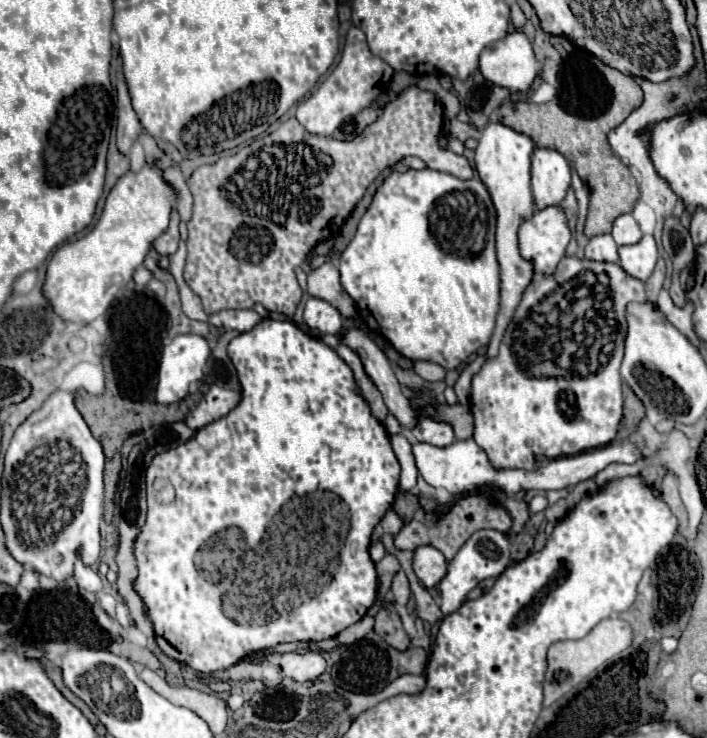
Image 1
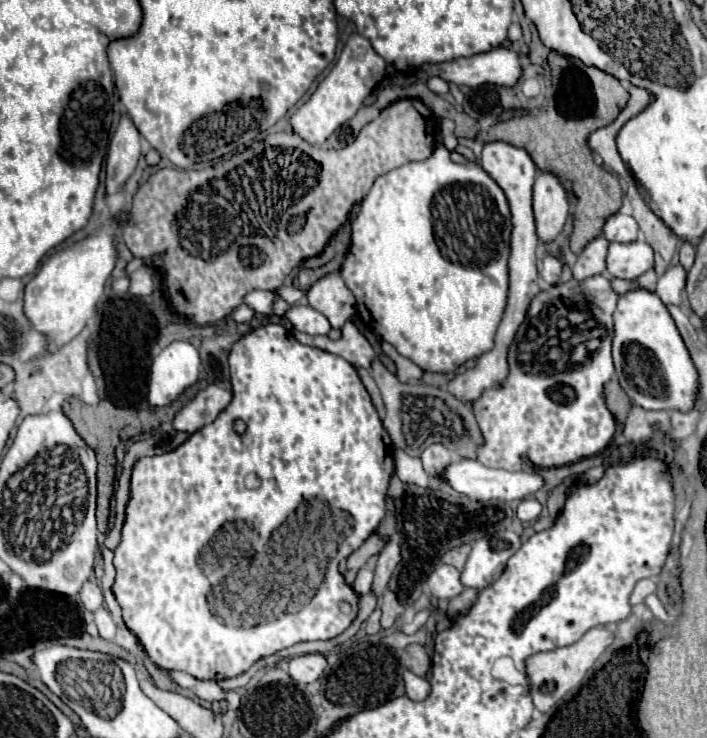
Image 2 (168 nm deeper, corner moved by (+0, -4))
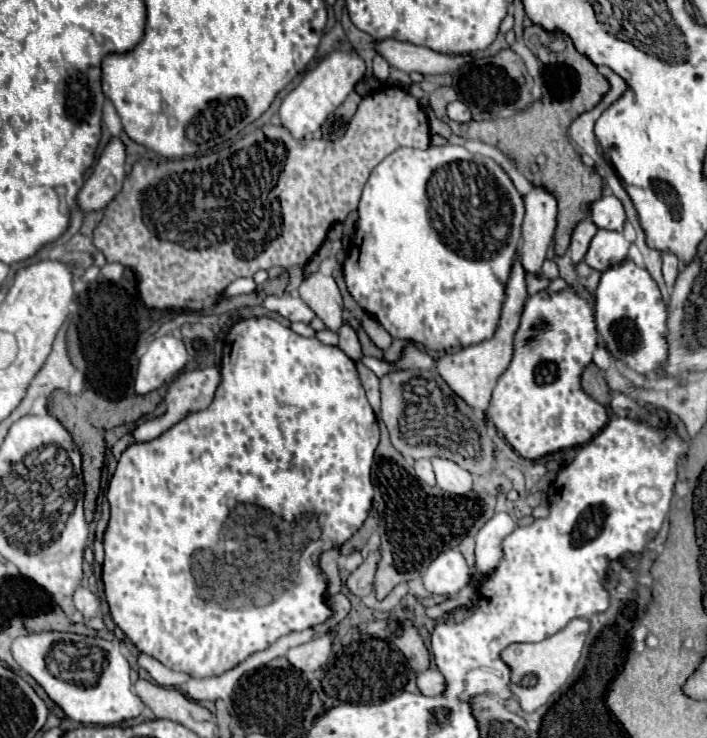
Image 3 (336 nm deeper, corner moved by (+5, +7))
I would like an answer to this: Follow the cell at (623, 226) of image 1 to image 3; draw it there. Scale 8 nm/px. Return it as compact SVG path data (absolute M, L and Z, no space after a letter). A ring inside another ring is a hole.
M613 195L601 197L591 205L591 221L599 229L609 229L609 231L623 231L625 223L625 209L621 201Z

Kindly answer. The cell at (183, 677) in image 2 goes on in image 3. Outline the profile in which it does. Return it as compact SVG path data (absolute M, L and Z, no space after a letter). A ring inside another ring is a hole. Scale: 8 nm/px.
M139 653L137 665L143 667L155 679L155 683L163 685L163 687L181 687L191 679L185 673L179 673L179 671L173 671L173 669L161 665L157 659L153 659L153 657L145 655L145 653Z

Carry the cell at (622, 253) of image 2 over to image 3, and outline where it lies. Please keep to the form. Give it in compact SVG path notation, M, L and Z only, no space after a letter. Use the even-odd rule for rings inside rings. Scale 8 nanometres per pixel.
M599 229L597 237L589 243L589 253L585 253L585 263L595 271L607 271L609 267L621 263L627 257L629 241L617 231Z

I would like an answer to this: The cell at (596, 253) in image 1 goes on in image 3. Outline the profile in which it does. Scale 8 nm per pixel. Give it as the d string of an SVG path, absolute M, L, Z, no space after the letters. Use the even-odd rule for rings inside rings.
M583 219L577 223L577 227L571 233L571 245L569 245L569 255L571 255L573 263L583 261L595 233L597 233L597 227L593 225L591 219Z

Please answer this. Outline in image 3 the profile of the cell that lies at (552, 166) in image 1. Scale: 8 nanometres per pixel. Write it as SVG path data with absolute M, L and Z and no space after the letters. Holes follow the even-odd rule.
M533 187L525 195L525 221L523 221L523 245L521 245L521 265L527 273L541 275L541 265L547 257L547 247L553 241L557 201L541 187Z

